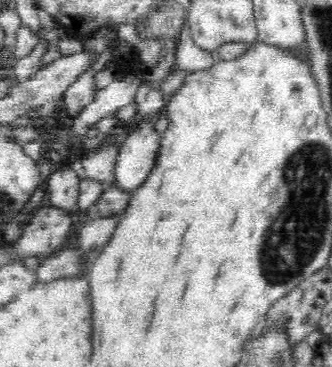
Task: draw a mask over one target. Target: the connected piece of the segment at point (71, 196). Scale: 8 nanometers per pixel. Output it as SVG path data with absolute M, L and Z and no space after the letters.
M70 166L50 173L45 189L45 203L70 213L78 209L81 178Z

